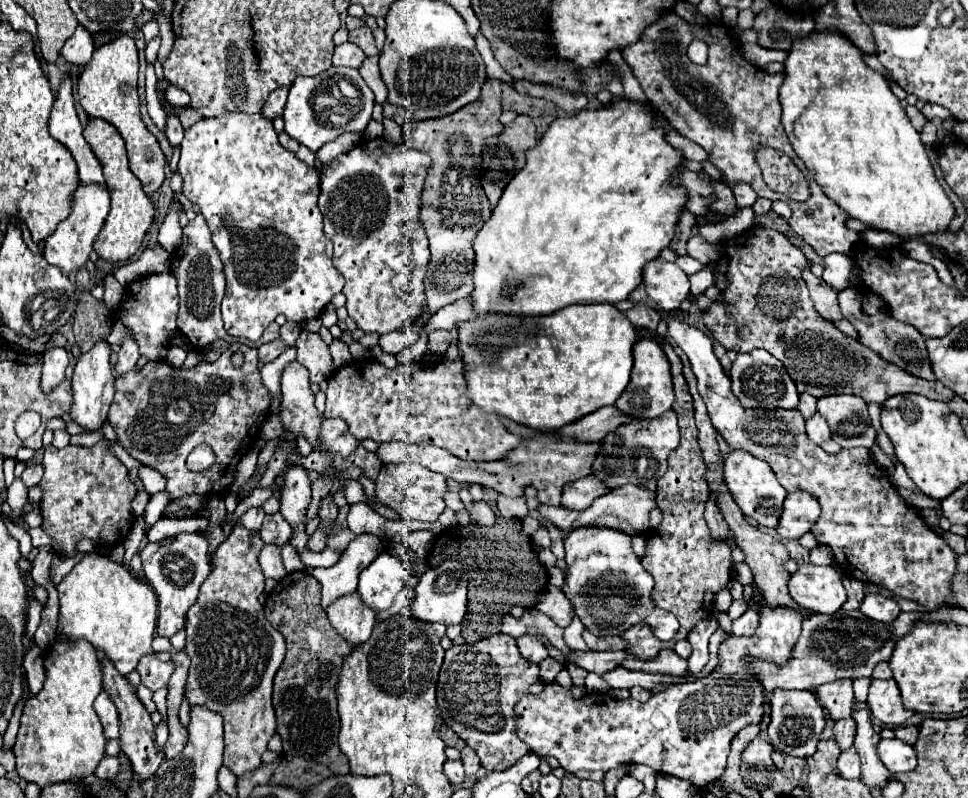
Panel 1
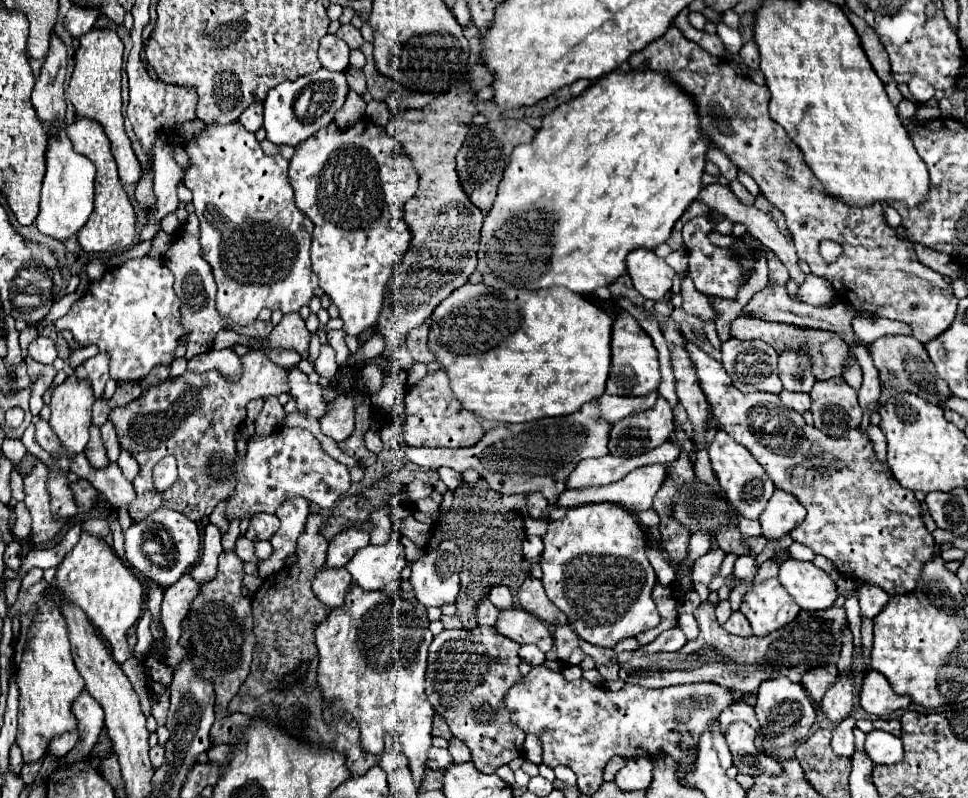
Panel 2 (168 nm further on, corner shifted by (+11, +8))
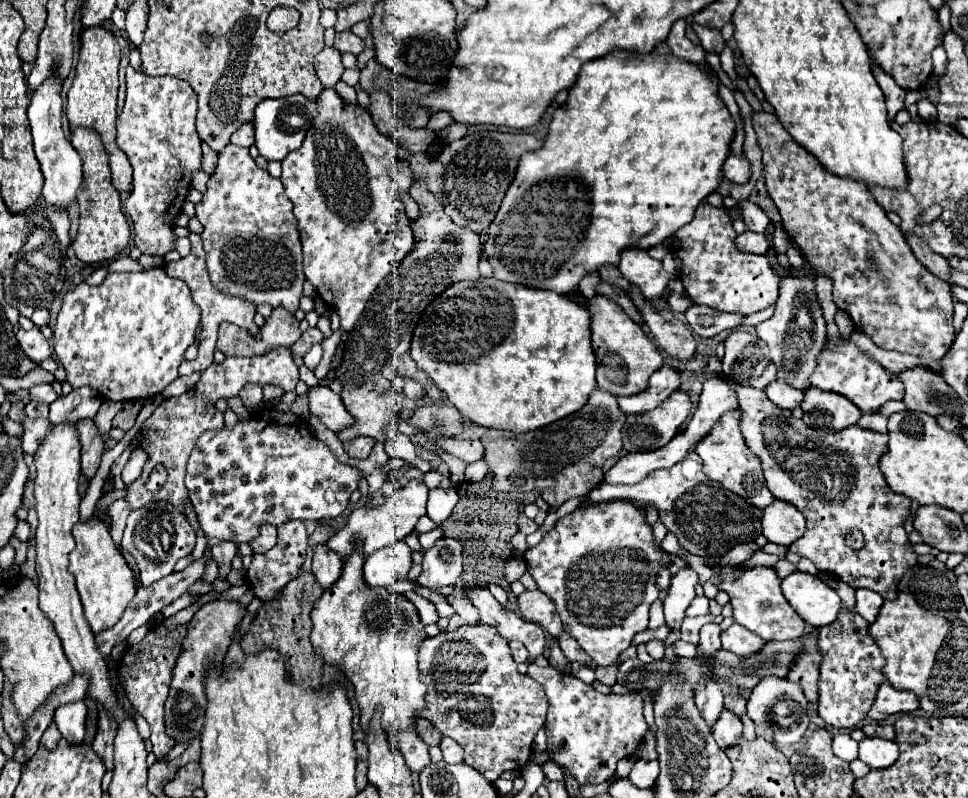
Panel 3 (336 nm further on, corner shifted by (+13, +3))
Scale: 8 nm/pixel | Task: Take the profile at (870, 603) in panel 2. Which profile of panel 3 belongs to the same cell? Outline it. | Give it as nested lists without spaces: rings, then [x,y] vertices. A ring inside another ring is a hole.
[[[857,589],[855,593],[857,593],[857,603],[855,603],[857,613],[863,619],[867,619],[869,623],[873,623],[877,619],[877,613],[879,613],[881,605],[883,605],[883,599],[871,589]]]

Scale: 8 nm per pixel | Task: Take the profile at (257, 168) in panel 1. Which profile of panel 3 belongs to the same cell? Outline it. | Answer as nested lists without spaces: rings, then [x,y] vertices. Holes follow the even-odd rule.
[[[229,143],[219,153],[217,169],[207,183],[207,193],[197,205],[195,217],[205,227],[201,239],[207,253],[207,269],[211,281],[215,283],[215,287],[219,287],[219,291],[243,297],[255,305],[269,303],[271,307],[285,307],[289,313],[295,313],[299,309],[305,275],[297,219],[293,217],[293,203],[287,199],[281,179],[275,179],[267,171],[259,169],[251,159],[249,149]]]

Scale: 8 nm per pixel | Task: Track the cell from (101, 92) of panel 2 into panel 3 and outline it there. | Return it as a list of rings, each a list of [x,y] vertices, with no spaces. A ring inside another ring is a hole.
[[[89,27],[81,35],[81,51],[75,69],[73,85],[67,93],[67,119],[71,127],[91,127],[101,135],[101,141],[109,153],[109,167],[113,175],[113,187],[123,193],[131,189],[133,171],[125,153],[115,143],[115,121],[117,121],[117,69],[121,61],[121,49],[115,37],[103,27]]]

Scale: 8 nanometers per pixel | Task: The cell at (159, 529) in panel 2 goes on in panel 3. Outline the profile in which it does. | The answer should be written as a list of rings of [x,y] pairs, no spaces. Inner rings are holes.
[[[157,499],[147,503],[147,507],[141,507],[129,513],[121,547],[135,557],[141,571],[141,585],[149,587],[161,577],[167,577],[169,573],[173,573],[175,563],[193,551],[195,537],[197,535],[193,527],[187,523],[185,515],[179,509],[175,509],[171,503]]]

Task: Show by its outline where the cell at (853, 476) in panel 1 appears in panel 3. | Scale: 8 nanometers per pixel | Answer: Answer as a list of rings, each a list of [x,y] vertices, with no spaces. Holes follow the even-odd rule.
[[[735,385],[735,391],[739,397],[739,407],[743,409],[743,435],[747,439],[747,445],[751,445],[751,451],[755,451],[755,455],[759,455],[763,463],[767,489],[773,493],[775,499],[793,503],[807,519],[805,535],[791,543],[789,549],[813,561],[819,571],[833,573],[835,577],[839,577],[839,581],[851,585],[853,589],[865,587],[877,591],[883,599],[895,599],[897,583],[903,573],[917,563],[917,555],[913,553],[913,545],[909,543],[903,527],[909,515],[911,501],[905,495],[893,493],[879,471],[879,459],[887,451],[887,435],[851,425],[845,431],[839,431],[839,435],[823,437],[817,431],[809,429],[801,419],[795,419],[791,411],[775,407],[767,399],[765,391],[739,385]],[[851,529],[861,529],[865,535],[865,549],[861,549],[861,553],[845,545],[845,535]]]

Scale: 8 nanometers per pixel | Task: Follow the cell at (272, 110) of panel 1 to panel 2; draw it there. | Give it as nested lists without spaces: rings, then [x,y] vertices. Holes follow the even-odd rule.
[[[255,102],[247,106],[239,116],[239,120],[249,132],[257,132],[263,126],[263,102]]]

